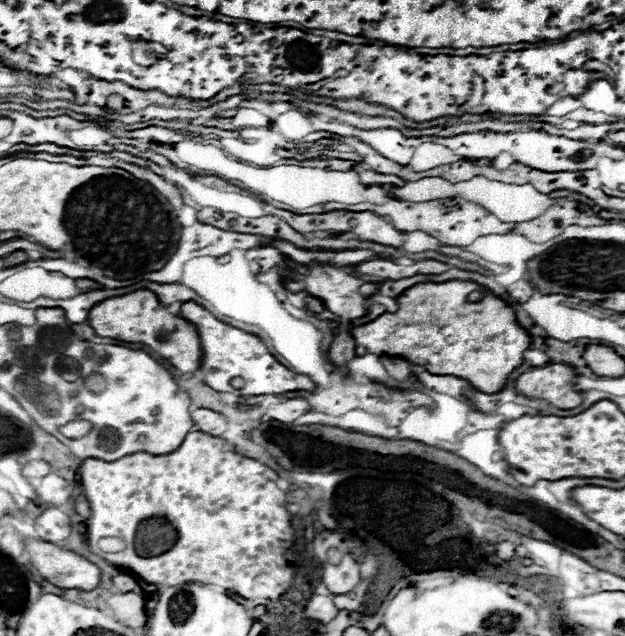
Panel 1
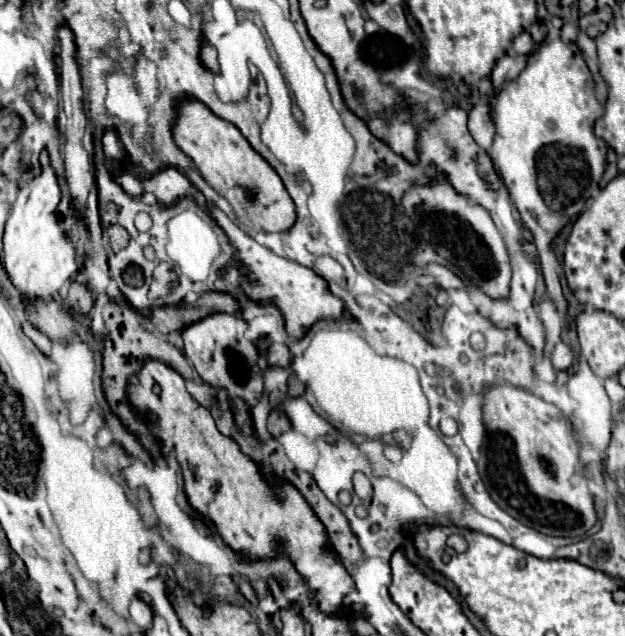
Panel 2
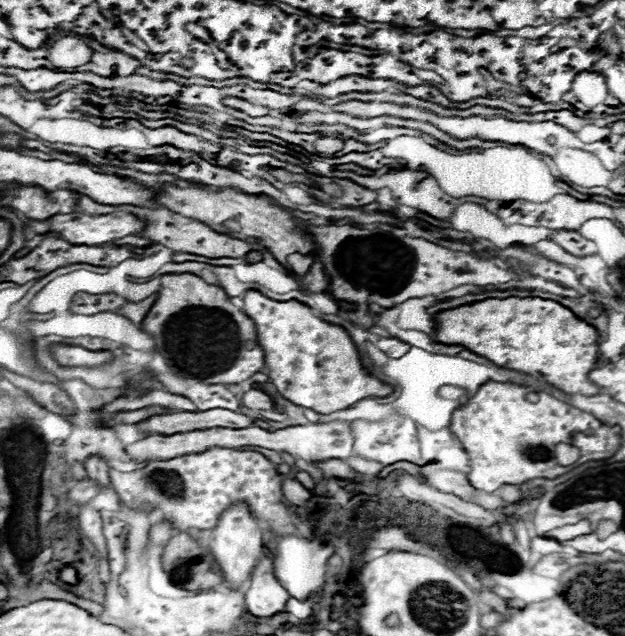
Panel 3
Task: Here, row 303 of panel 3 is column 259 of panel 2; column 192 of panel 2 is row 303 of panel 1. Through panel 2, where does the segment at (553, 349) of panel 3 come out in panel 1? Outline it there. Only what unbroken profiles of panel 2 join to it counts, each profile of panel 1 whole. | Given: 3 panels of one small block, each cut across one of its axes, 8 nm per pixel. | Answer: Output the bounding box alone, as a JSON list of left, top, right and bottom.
[352,280,530,392]

